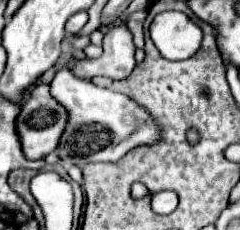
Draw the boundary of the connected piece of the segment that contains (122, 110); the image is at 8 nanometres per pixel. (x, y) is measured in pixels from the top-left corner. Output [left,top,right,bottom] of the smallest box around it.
[52,68,162,168]

